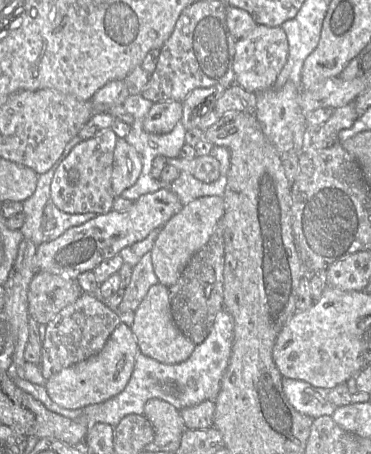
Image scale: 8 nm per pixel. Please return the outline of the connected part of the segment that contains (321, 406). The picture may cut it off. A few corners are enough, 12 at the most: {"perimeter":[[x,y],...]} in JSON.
{"perimeter":[[282,377],[295,410],[313,419],[332,416],[331,389]]}

